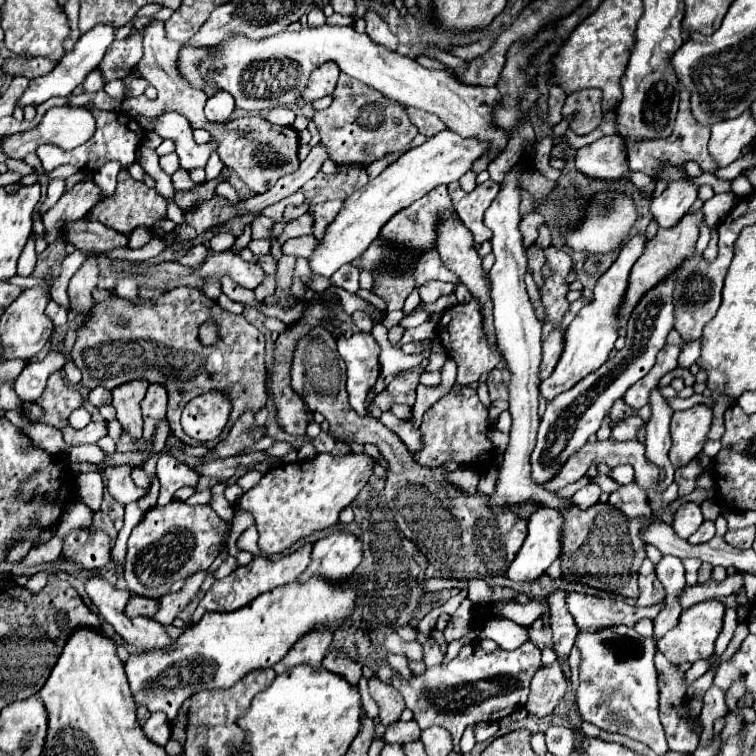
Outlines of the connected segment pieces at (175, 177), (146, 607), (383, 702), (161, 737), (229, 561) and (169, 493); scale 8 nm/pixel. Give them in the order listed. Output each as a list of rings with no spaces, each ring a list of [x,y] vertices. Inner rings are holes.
[[[176,170],[174,174],[172,174],[172,182],[174,182],[174,188],[176,190],[180,190],[180,188],[194,188],[194,182],[190,180],[190,176],[188,176],[188,172],[186,170]]]
[[[138,594],[130,596],[130,602],[126,604],[126,616],[134,618],[134,616],[154,616],[158,610],[158,602],[156,600],[148,600],[142,598]]]
[[[372,678],[368,682],[370,686],[370,694],[372,698],[376,700],[378,708],[380,708],[380,722],[384,726],[392,724],[392,722],[398,722],[402,712],[404,712],[404,700],[400,696],[400,692],[388,684],[382,684],[378,678]]]
[[[154,712],[146,724],[142,726],[144,728],[144,734],[156,742],[158,746],[164,746],[170,738],[170,726],[168,726],[168,720],[166,720],[166,714],[160,714],[160,712]]]
[[[228,556],[220,566],[218,566],[218,570],[214,572],[214,576],[216,576],[216,580],[220,580],[220,578],[226,578],[228,574],[232,574],[234,570],[238,568],[238,562],[236,562],[236,558],[234,556]]]
[[[162,454],[158,458],[158,464],[156,464],[156,478],[160,482],[160,498],[158,498],[158,504],[164,506],[172,500],[174,492],[182,486],[196,486],[198,482],[198,474],[194,470],[190,470],[188,466],[180,464],[174,456],[170,454]]]

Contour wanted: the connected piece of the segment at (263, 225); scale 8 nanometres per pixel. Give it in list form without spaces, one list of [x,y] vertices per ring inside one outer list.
[[[256,216],[252,222],[250,222],[250,228],[252,228],[252,238],[268,238],[270,234],[270,228],[274,226],[274,222],[270,218],[264,218],[264,216]]]

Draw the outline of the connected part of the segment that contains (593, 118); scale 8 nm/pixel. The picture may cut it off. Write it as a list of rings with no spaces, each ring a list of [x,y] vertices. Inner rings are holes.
[[[580,90],[566,98],[562,114],[578,136],[590,134],[594,128],[600,126],[604,116],[600,110],[600,100],[602,100],[600,90]]]

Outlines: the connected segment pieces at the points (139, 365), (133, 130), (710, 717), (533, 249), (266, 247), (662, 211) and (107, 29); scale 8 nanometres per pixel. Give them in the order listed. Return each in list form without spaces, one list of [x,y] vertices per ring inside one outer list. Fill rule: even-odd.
[[[176,286],[158,296],[154,304],[150,298],[142,296],[136,300],[112,296],[106,302],[96,304],[88,320],[78,326],[72,360],[80,368],[82,384],[86,388],[104,386],[114,390],[134,380],[162,384],[168,392],[170,428],[190,446],[199,443],[184,434],[180,426],[180,414],[192,398],[210,390],[226,390],[232,400],[232,412],[226,427],[215,441],[207,443],[208,448],[225,438],[244,411],[257,413],[268,402],[264,334],[248,324],[242,314],[236,316],[222,310],[214,300],[208,300],[194,286]],[[210,318],[218,322],[220,336],[214,346],[202,346],[202,342],[198,342],[198,326]]]
[[[92,108],[92,116],[96,118],[96,134],[90,138],[90,142],[74,148],[74,150],[62,150],[56,146],[42,146],[42,168],[46,174],[50,174],[54,168],[62,166],[62,164],[74,164],[82,170],[100,170],[106,162],[110,160],[118,160],[124,168],[128,164],[132,164],[136,160],[136,150],[142,142],[142,126],[138,126],[138,122],[130,116],[126,116],[124,112],[106,112],[106,110],[98,110]]]
[[[712,685],[703,697],[703,707],[700,713],[700,722],[703,730],[699,740],[699,746],[707,746],[713,735],[714,722],[729,713],[725,703],[725,694],[717,686]]]
[[[534,244],[527,249],[526,253],[528,257],[528,268],[533,272],[533,279],[537,288],[540,290],[544,284],[541,275],[541,268],[546,261],[544,251]]]
[[[252,239],[248,245],[250,250],[257,257],[270,254],[270,242],[268,240]]]
[[[664,166],[660,178],[668,182],[668,188],[652,200],[650,214],[660,228],[674,228],[680,218],[692,208],[698,186],[684,178],[684,166]]]
[[[98,24],[98,26],[94,26],[94,30],[82,34],[80,40],[76,42],[74,52],[66,54],[50,74],[38,76],[38,78],[30,80],[30,86],[28,86],[26,92],[18,98],[16,106],[20,106],[20,108],[40,106],[42,102],[46,102],[46,100],[52,98],[52,96],[68,96],[68,94],[72,94],[72,90],[74,90],[76,86],[80,86],[80,84],[84,82],[84,78],[98,66],[98,62],[102,60],[106,48],[114,42],[114,34],[116,34],[116,28],[114,28],[112,24]]]

